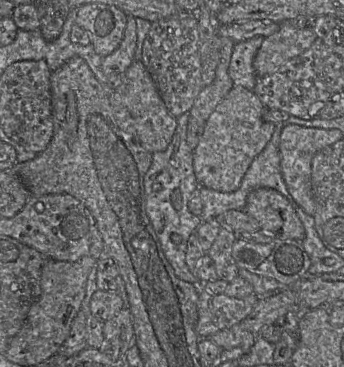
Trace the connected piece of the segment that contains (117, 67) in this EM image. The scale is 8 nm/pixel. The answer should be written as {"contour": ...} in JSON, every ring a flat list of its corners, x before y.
{"contour":[[128,16,123,39,118,48,110,55,103,57,102,70,105,75,125,73,135,59,137,47,136,18]]}

